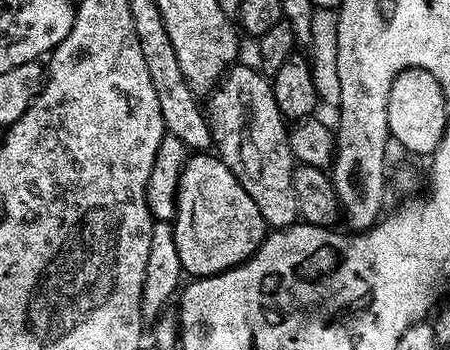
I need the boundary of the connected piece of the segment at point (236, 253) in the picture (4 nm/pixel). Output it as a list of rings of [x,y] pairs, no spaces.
[[[194,153],[180,173],[176,213],[172,220],[176,253],[183,272],[190,277],[215,275],[246,262],[258,252],[268,234],[268,225],[236,181],[232,169],[214,153]]]

